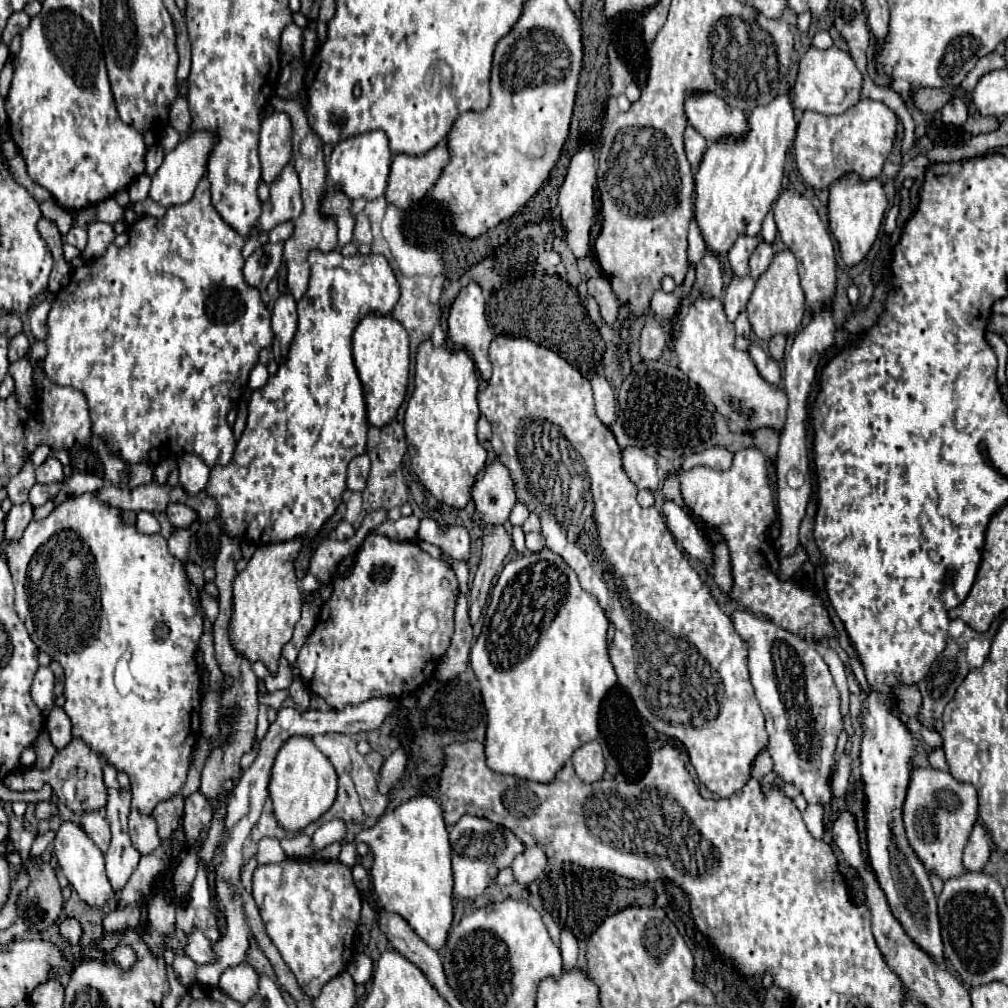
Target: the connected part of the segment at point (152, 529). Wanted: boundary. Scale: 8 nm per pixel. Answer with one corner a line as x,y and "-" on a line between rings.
142,512
142,528
138,528
142,534
156,534
160,532
158,520
150,512

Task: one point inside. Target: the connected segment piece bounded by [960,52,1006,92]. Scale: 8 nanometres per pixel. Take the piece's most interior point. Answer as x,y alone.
993,61

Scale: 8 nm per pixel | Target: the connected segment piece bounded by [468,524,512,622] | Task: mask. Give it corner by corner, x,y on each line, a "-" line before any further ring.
488,524
484,528
484,534
482,534
482,560
480,560
480,566
474,574
474,580
470,584
470,622
476,622
478,616
480,616
480,610
486,602
486,596
488,596
488,590
490,590
490,584
494,580
494,576
500,572
502,568
502,562
512,546
512,540
510,540
510,534
506,532
506,528
502,524
494,526
494,524

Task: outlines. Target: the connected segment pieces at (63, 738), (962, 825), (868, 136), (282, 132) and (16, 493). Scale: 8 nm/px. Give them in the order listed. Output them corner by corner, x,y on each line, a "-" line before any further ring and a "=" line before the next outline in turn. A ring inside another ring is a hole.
54,706
46,724
48,724
48,732
50,732
50,738
52,738
52,744
56,746
56,750
62,750
72,740
70,718
66,716
66,712
62,708
=
914,766
910,770
910,786
902,816
906,838
928,872
940,876
942,880
950,880
966,872
962,864
962,852
978,818
978,800
972,784
954,780
950,772
=
862,98
856,106
844,114
826,116
818,112
804,112
798,122
794,140
796,166
806,184
816,190
830,188
830,184
850,172
856,172
864,180
876,178
882,172
884,160
892,152
896,138
898,118
884,102
=
274,112
262,122
260,162
262,180
270,186
292,160
292,124
284,112
=
26,460
22,470
8,482
6,490
8,490
8,498
12,500
12,504
24,504
28,500
28,492
36,484
34,470
36,466
32,464
32,460

